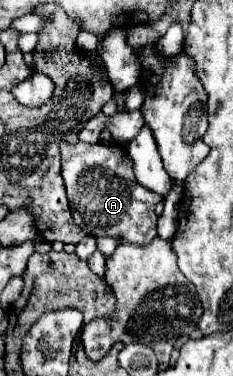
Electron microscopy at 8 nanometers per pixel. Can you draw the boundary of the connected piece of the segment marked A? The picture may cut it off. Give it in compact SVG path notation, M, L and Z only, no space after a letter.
M61 143L61 175L65 179L67 197L71 205L71 213L75 223L89 235L109 235L121 241L131 241L137 245L145 245L157 237L157 215L155 203L163 201L161 195L139 187L135 179L131 179L131 159L127 157L125 149L117 149L115 145L71 145Z

